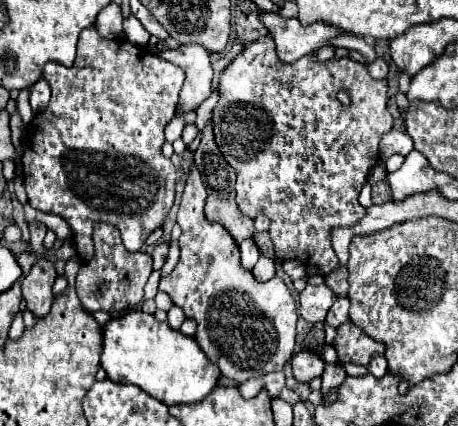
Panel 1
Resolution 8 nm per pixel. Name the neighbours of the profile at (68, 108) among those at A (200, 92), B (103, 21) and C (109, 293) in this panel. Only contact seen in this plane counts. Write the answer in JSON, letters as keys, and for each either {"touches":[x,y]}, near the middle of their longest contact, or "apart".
{"A":{"touches":[182,69]},"B":{"touches":[104,37]},"C":{"touches":[119,236]}}

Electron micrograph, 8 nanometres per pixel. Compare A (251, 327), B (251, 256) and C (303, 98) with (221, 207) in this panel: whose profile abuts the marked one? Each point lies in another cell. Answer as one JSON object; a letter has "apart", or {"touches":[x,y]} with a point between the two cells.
{"A":{"touches":[205,203]},"B":{"touches":[245,239]},"C":{"touches":[232,169]}}

